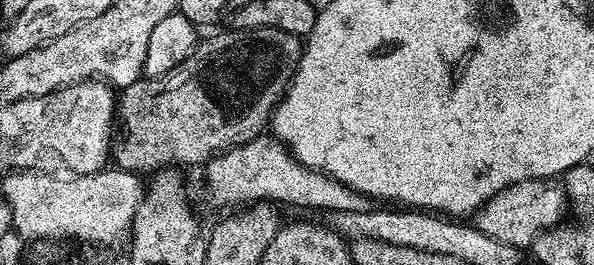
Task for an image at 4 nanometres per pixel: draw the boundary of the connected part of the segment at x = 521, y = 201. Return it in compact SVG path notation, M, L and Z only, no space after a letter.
M530 179L509 185L484 203L473 215L473 226L481 233L518 249L530 248L543 231L560 222L565 211L565 192L562 186L546 179Z

